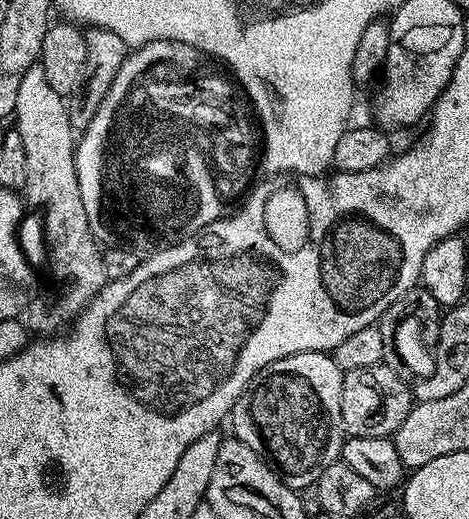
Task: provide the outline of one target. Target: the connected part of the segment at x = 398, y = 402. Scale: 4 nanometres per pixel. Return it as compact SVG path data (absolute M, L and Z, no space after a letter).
M386 364L357 368L342 377L342 427L352 436L389 436L404 422L412 407L412 388Z

